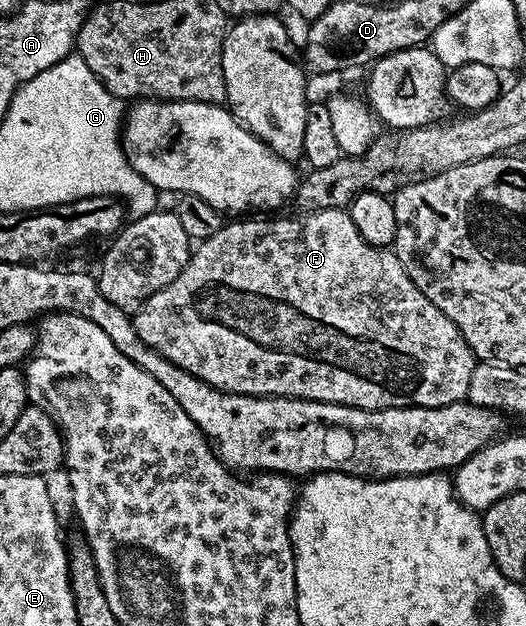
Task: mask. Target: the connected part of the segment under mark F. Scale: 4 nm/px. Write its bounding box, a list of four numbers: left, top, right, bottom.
[132,209,479,411]

